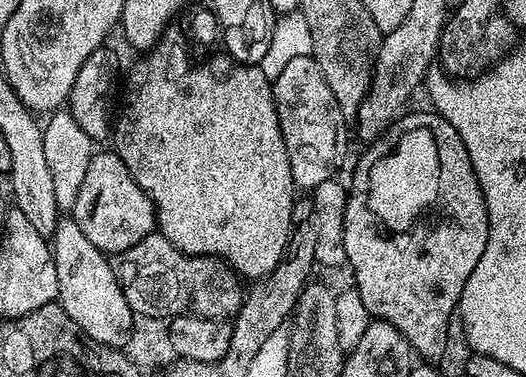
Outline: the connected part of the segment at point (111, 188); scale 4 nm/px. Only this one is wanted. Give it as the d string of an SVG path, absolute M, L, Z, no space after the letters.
M116 151L108 152L94 152L71 216L95 247L106 255L116 255L135 247L139 239L154 232L157 212L153 210L153 200L135 183L123 159L119 159Z

